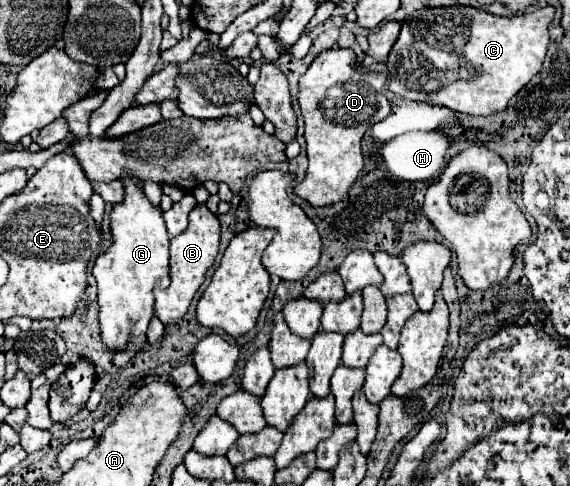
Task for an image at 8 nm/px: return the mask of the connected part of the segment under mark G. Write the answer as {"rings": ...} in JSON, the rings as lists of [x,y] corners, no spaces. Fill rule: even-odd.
{"rings":[[[130,175],[122,177],[124,183],[124,201],[112,207],[110,213],[110,233],[112,233],[112,245],[108,251],[96,257],[92,275],[96,277],[98,283],[98,303],[100,303],[100,329],[102,329],[102,341],[110,349],[122,349],[126,343],[128,345],[140,345],[146,339],[146,329],[148,323],[154,315],[154,285],[168,287],[170,277],[168,277],[168,233],[162,217],[162,209],[154,205],[142,191],[142,183]]]}

